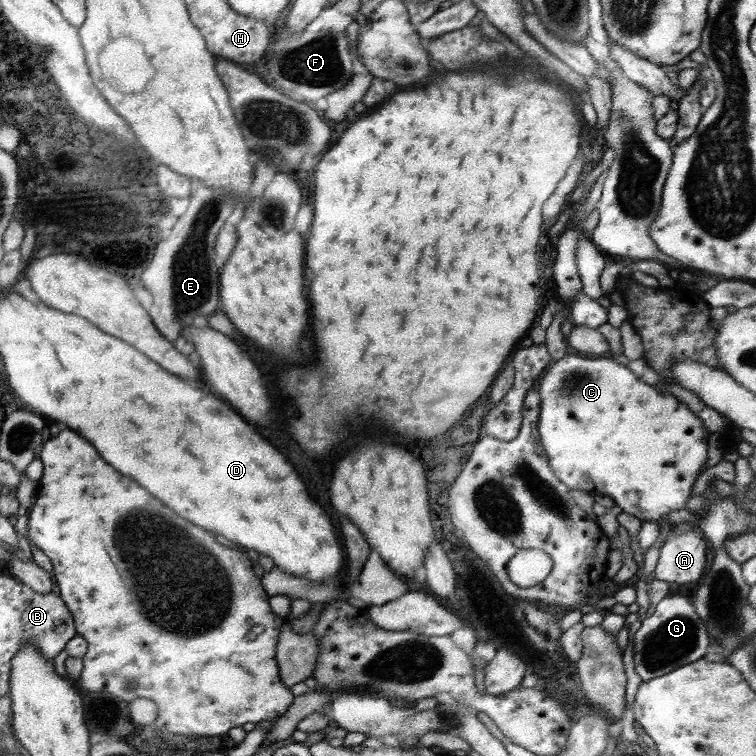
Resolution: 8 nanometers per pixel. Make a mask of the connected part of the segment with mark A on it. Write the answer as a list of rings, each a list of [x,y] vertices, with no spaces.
[[[694,526],[684,533],[669,535],[668,540],[660,548],[660,556],[656,564],[654,576],[678,585],[698,586],[705,575],[707,548],[710,546],[699,528]]]

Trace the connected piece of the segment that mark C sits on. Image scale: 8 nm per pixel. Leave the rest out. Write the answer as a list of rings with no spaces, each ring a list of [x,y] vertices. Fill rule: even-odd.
[[[566,354],[564,357],[552,361],[542,375],[538,386],[538,393],[541,398],[538,432],[540,433],[540,444],[546,452],[549,465],[558,480],[567,484],[570,489],[585,490],[593,495],[604,494],[610,496],[615,505],[622,508],[622,512],[626,512],[630,516],[636,516],[641,522],[657,522],[663,516],[667,516],[669,512],[685,508],[690,493],[694,490],[694,481],[702,473],[702,468],[708,460],[708,436],[711,434],[704,428],[702,420],[690,411],[686,404],[668,391],[660,394],[654,388],[655,386],[645,384],[611,355],[590,359]]]

